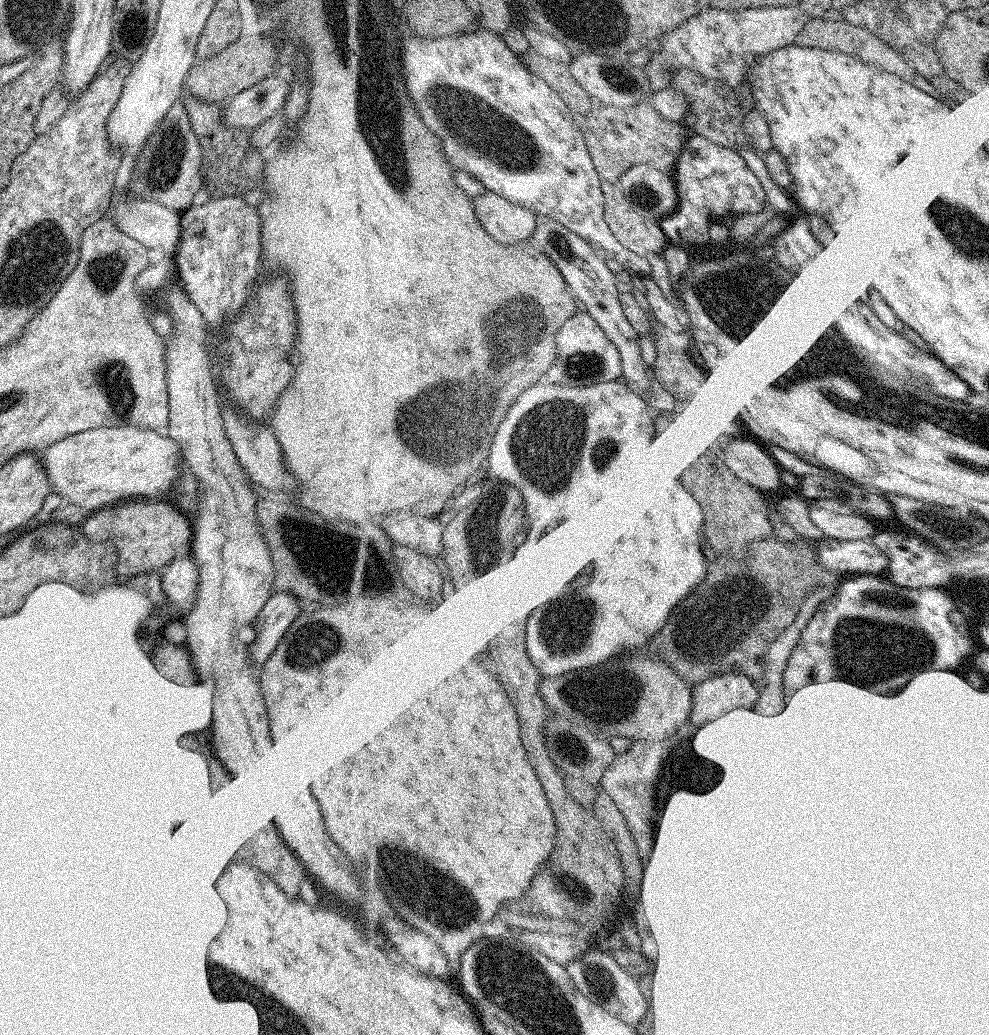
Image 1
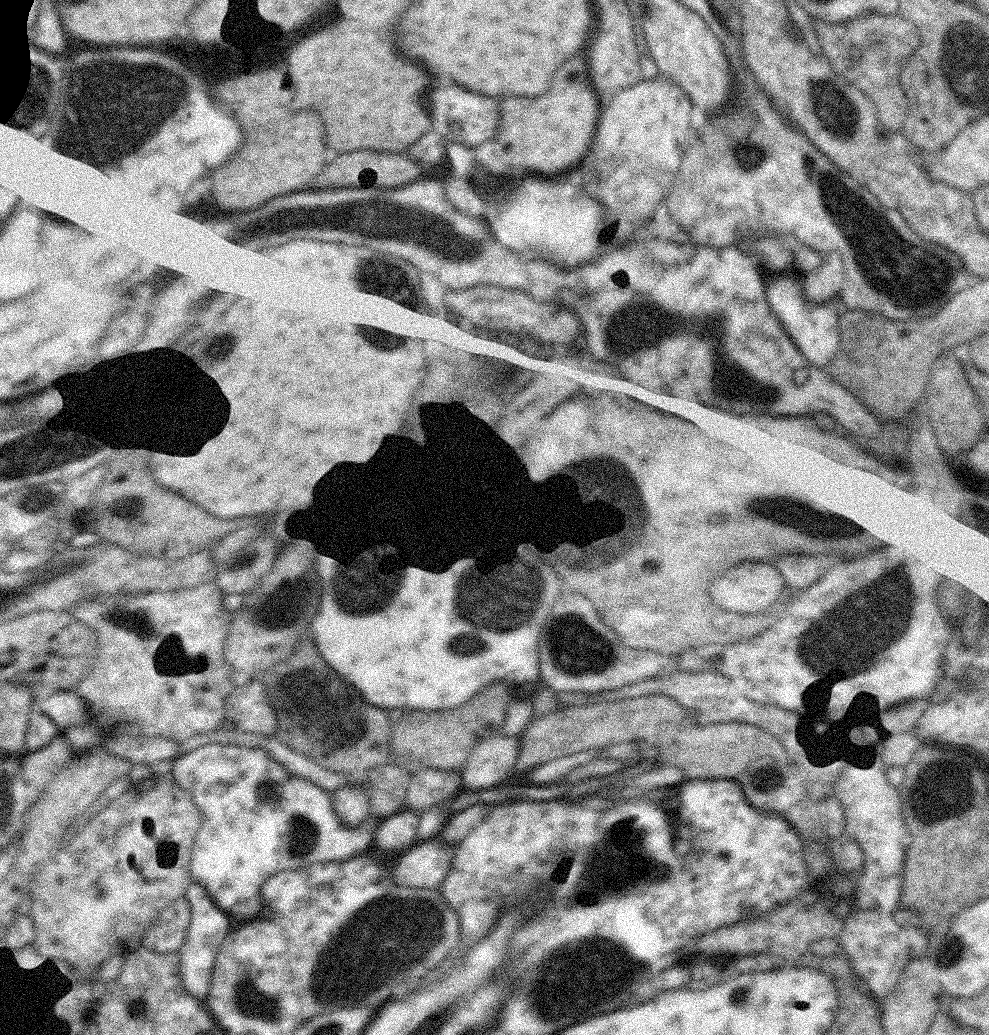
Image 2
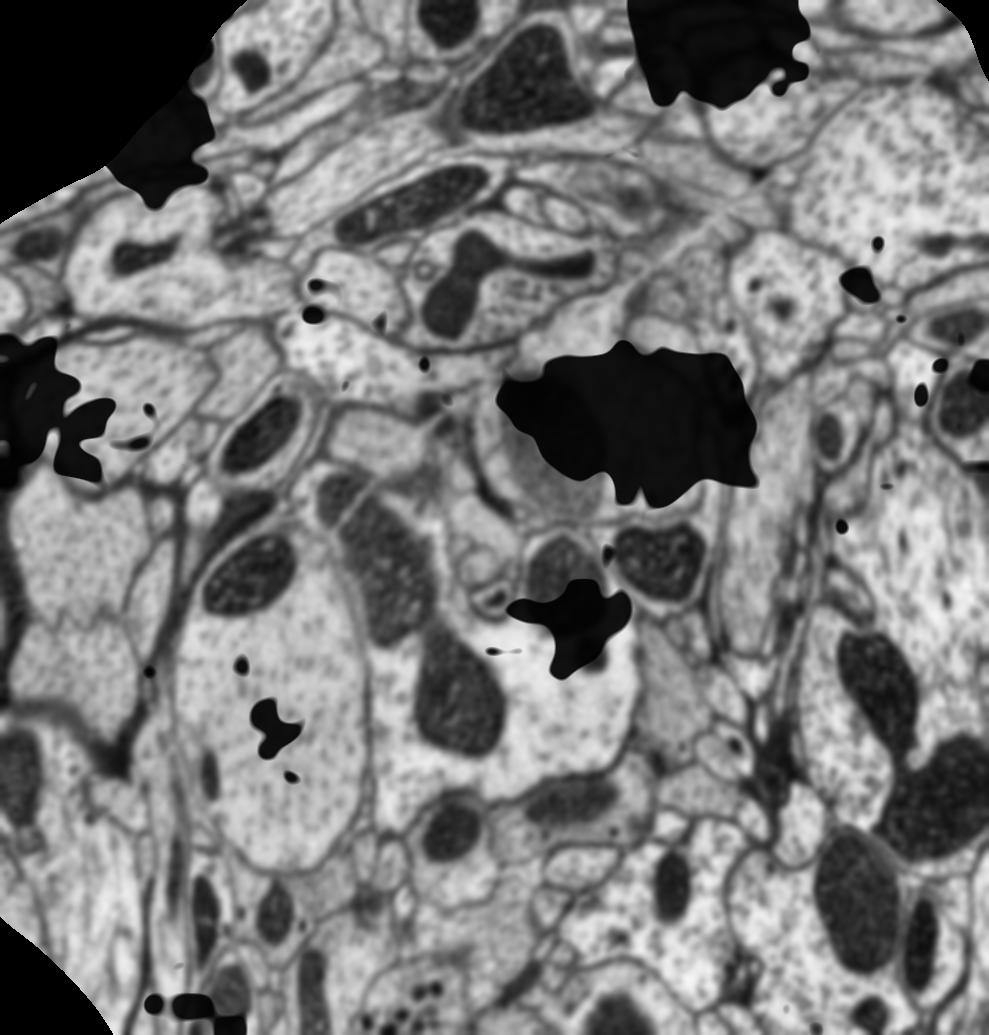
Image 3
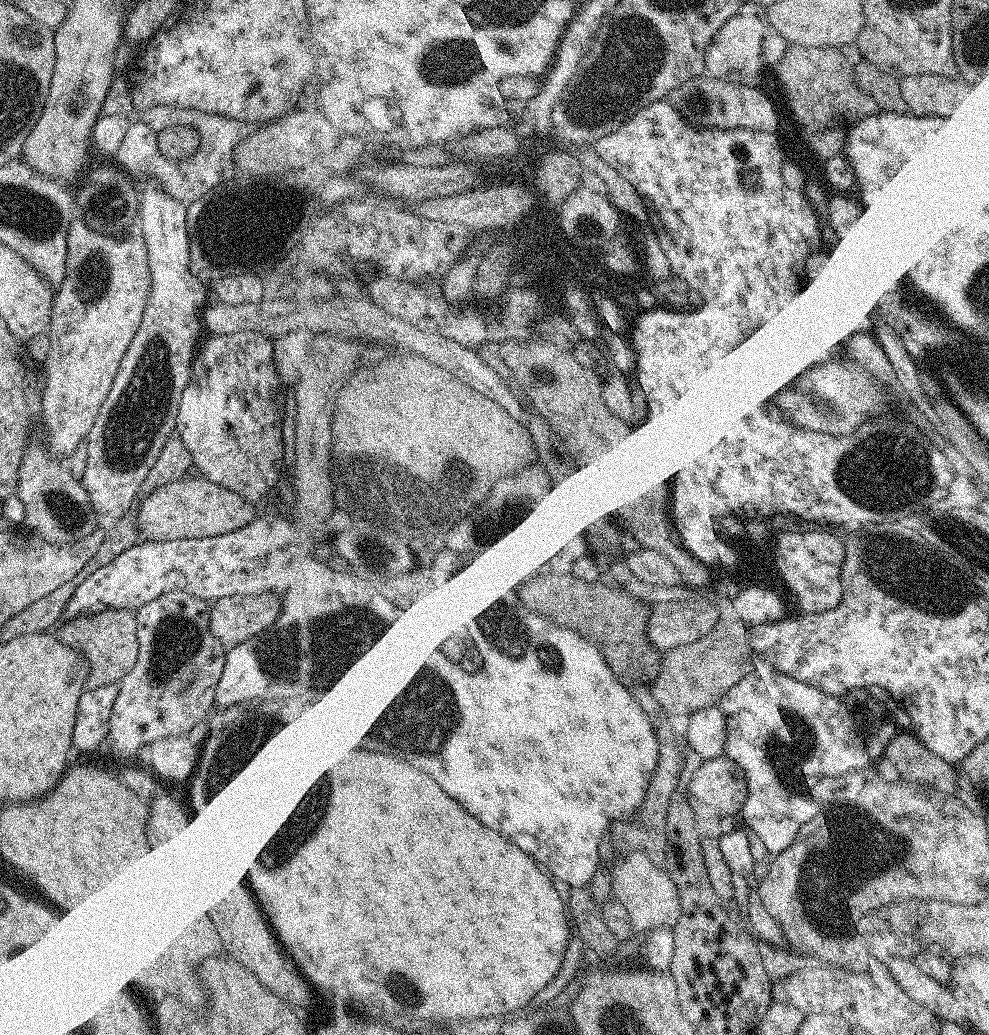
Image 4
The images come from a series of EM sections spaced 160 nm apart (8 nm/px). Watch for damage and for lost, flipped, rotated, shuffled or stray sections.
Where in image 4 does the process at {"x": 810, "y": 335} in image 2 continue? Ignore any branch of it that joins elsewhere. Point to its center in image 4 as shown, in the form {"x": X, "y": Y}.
{"x": 245, "y": 288}

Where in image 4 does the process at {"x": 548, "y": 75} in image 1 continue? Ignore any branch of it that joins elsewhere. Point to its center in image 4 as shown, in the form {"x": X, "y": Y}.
{"x": 501, "y": 142}

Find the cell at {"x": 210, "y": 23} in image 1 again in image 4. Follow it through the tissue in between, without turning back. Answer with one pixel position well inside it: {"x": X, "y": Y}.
{"x": 178, "y": 143}

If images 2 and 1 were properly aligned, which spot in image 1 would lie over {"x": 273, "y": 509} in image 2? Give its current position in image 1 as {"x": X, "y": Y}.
{"x": 533, "y": 761}

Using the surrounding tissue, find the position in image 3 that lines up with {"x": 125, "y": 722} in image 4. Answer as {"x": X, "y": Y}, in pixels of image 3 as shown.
{"x": 187, "y": 488}

